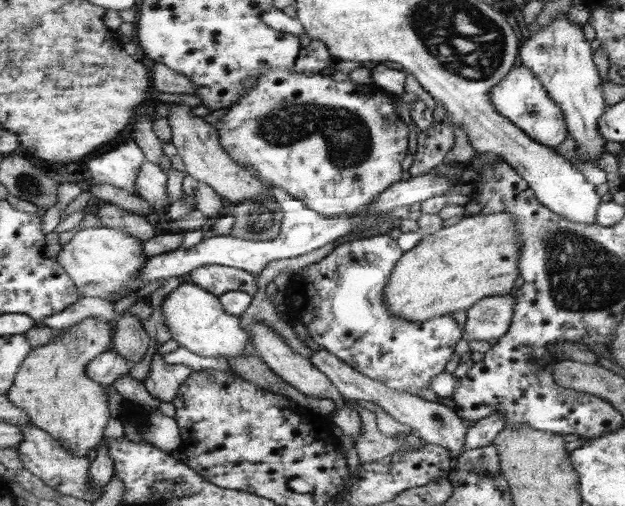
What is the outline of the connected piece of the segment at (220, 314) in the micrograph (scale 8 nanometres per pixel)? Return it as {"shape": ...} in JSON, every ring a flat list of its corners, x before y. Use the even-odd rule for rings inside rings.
{"shape":[[183,279,181,285,170,294,167,294,160,303,160,312,164,316,164,326,168,327,171,334,171,340,175,340,179,346,182,346,192,353,198,354,204,358,226,358,240,357,248,346,251,346,251,334,240,326,240,318,232,316,223,308,222,302,214,293,207,289,200,288,200,285,192,284,190,280]]}

